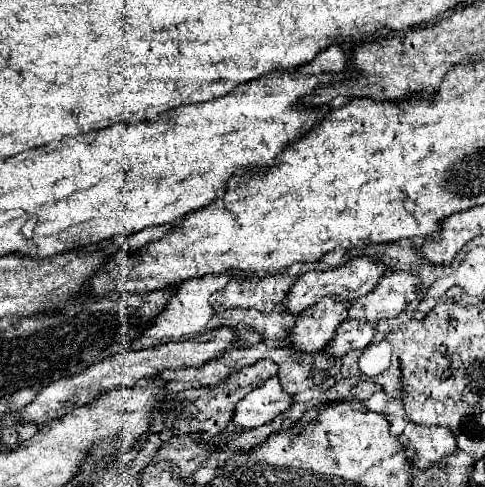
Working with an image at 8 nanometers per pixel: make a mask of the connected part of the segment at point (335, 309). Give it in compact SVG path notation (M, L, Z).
M323 297L319 303L303 309L297 315L295 325L289 329L289 347L293 351L317 353L325 347L325 343L333 337L337 325L341 325L345 317L345 309L349 305L337 303L331 297Z

